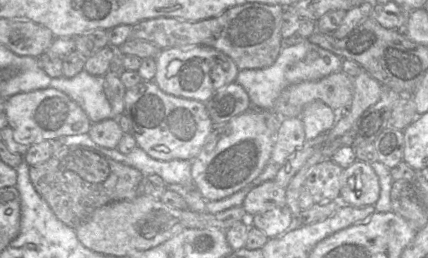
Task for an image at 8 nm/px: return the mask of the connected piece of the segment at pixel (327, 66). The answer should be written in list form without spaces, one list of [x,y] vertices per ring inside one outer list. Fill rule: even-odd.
[[[306,39],[293,46],[283,46],[276,61],[270,67],[239,70],[235,82],[245,89],[253,107],[273,111],[275,101],[286,87],[302,81],[319,80],[340,71],[342,61],[339,56]],[[308,51],[315,51],[318,54],[316,60],[311,63],[304,61],[304,55]]]

